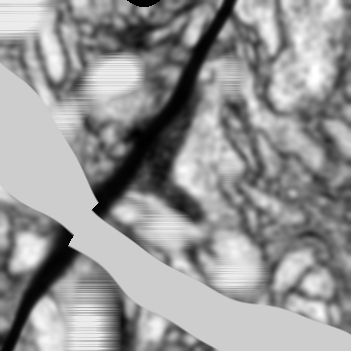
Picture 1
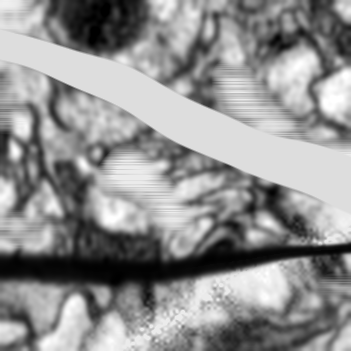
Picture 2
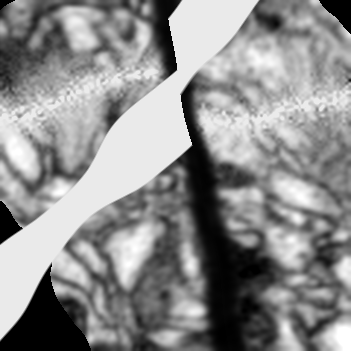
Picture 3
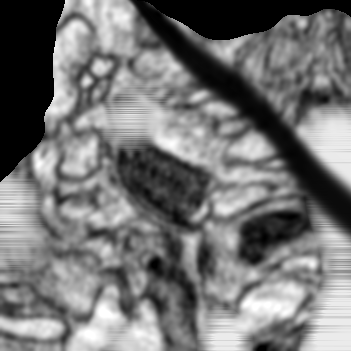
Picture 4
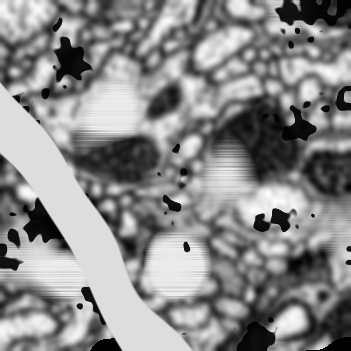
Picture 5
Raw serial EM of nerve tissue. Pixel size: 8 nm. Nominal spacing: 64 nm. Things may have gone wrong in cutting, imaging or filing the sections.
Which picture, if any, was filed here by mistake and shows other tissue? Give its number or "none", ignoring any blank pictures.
none

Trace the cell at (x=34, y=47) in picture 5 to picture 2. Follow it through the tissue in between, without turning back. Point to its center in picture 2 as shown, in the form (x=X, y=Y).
(x=20, y=122)

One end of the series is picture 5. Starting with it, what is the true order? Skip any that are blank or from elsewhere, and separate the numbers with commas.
5, 1, 3, 4, 2

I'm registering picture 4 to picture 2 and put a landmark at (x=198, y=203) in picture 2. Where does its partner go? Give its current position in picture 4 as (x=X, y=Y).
(x=255, y=167)

